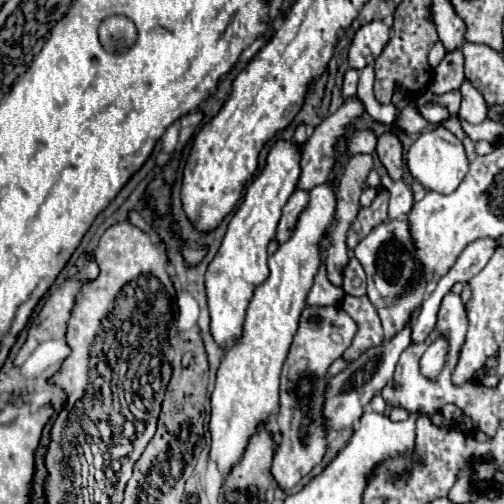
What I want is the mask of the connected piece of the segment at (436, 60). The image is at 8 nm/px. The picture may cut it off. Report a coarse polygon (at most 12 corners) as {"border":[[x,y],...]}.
{"border":[[436,42],[428,54],[428,63],[436,67],[444,58],[446,49]]}

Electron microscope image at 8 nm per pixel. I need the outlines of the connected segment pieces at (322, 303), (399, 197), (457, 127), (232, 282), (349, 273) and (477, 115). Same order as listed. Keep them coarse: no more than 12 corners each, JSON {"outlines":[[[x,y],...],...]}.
{"outlines":[[[320,267],[308,305],[340,305],[344,291]],[[384,181],[390,191],[388,219],[404,217],[412,191],[404,181]],[[456,113],[440,123],[430,123],[432,129],[446,127],[460,141],[464,141],[464,129]],[[278,141],[208,265],[210,333],[242,337],[266,247],[300,177],[300,147]],[[356,257],[344,269],[342,289],[366,295],[366,275]],[[468,79],[460,85],[458,115],[468,123],[482,123],[488,109],[480,91]]]}

